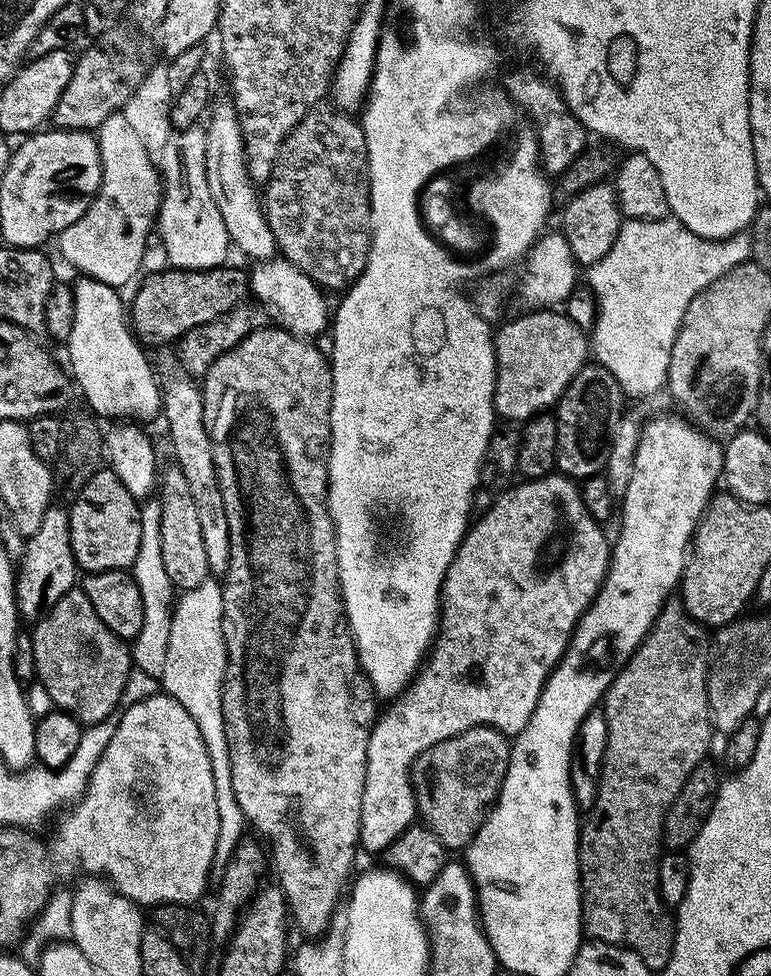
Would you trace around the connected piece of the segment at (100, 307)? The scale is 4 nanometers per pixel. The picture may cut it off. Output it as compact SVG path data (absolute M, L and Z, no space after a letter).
M87 278L77 279L77 284L74 284L74 295L76 301L74 302L74 314L76 315L76 321L74 326L70 330L70 338L66 341L66 348L68 348L68 364L67 367L70 369L71 379L74 381L75 387L80 388L80 392L84 395L84 400L97 412L100 416L109 416L112 422L144 422L140 420L152 420L161 415L162 412L162 388L156 380L152 377L152 370L148 366L148 360L144 357L145 349L138 343L136 336L130 327L129 321L126 319L126 304L120 301L121 293L117 289L106 286L105 284L98 284L95 281Z

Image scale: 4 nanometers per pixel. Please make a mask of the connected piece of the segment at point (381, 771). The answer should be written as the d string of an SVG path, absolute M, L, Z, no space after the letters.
M549 474L540 480L520 482L517 488L509 487L507 491L497 496L500 497L493 502L492 509L477 524L475 521L464 533L464 539L460 541L455 558L447 568L443 586L440 589L437 633L433 637L432 649L428 657L423 661L411 684L390 704L392 706L385 713L383 711L377 717L373 725L367 742L366 781L363 782L362 811L359 818L359 847L363 851L364 849L368 852L387 851L389 845L396 841L409 825L415 823L416 800L413 797L411 766L426 750L474 728L492 728L506 738L514 738L525 728L541 696L541 690L544 689L544 684L548 680L549 673L564 656L580 616L591 604L593 596L604 581L604 575L608 573L610 540L604 537L604 532L600 529L603 527L585 507L577 485L570 482L569 477L563 474Z

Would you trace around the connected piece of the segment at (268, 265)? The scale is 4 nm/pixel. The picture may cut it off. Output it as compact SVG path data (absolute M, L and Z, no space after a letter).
M283 258L257 263L250 272L250 292L261 300L259 303L280 323L284 332L296 338L316 338L320 331L327 329L330 324L330 308L324 301L316 301L312 297L313 289L306 273L296 268L290 261Z

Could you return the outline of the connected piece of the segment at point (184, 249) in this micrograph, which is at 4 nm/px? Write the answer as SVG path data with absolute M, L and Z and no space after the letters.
M193 126L172 134L158 156L158 171L162 185L158 232L164 243L167 262L173 269L206 271L221 267L230 251L230 241L222 214L210 196L207 185L204 132Z

